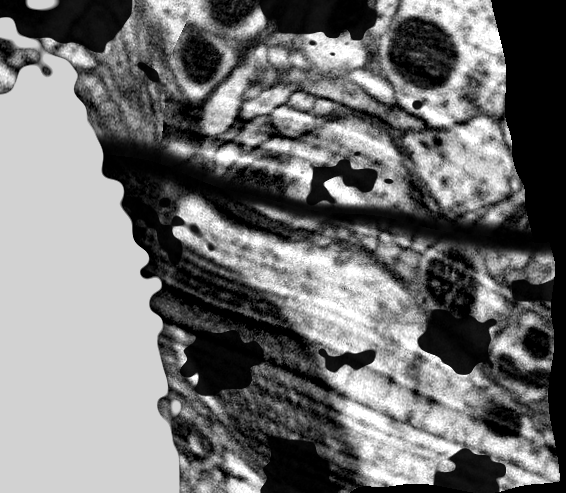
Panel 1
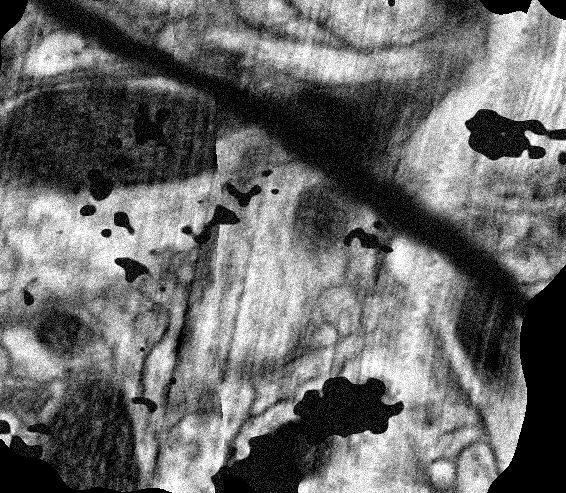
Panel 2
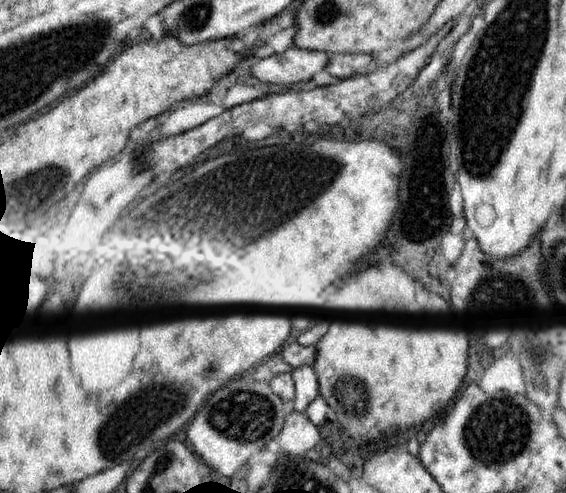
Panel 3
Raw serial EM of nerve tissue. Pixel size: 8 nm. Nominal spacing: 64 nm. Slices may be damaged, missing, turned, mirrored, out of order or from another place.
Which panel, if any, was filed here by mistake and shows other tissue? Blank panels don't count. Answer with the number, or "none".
none

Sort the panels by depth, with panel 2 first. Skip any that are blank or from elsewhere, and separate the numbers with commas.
2, 1, 3

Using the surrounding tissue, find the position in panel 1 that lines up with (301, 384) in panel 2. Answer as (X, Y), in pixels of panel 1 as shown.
(376, 97)

